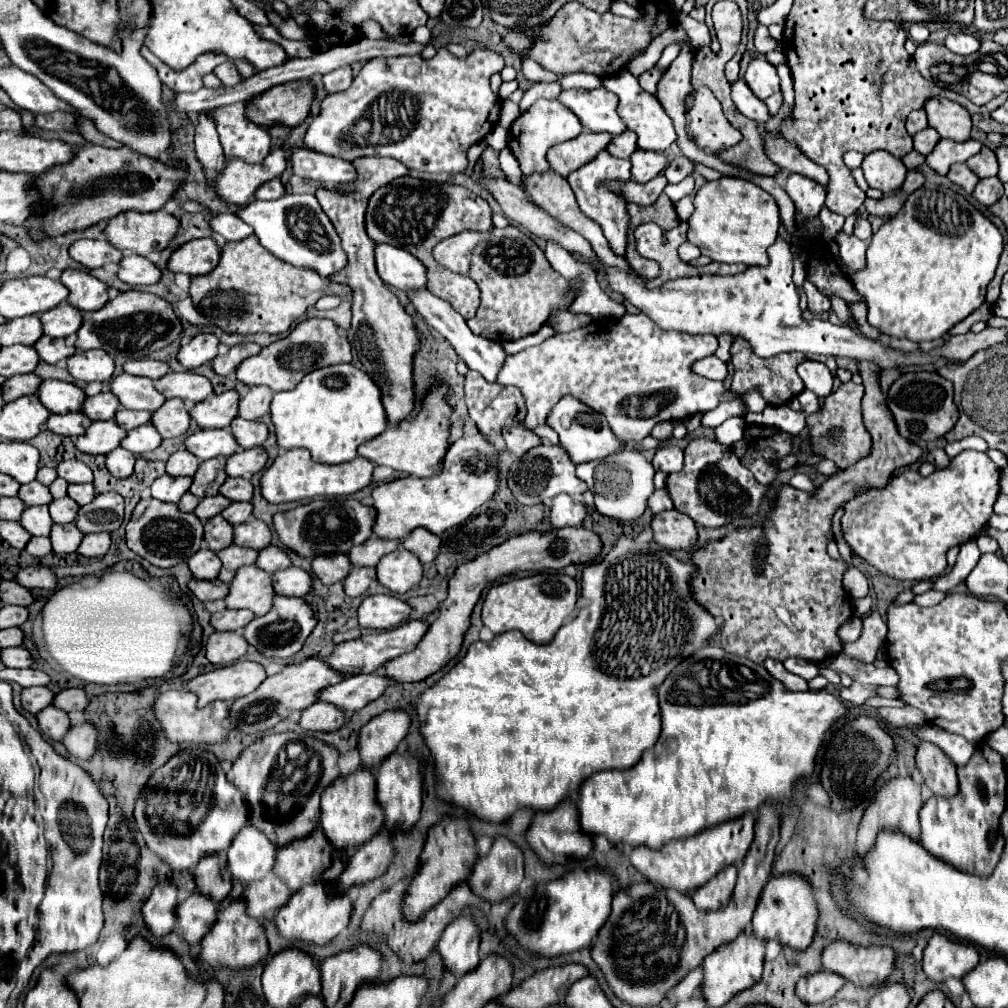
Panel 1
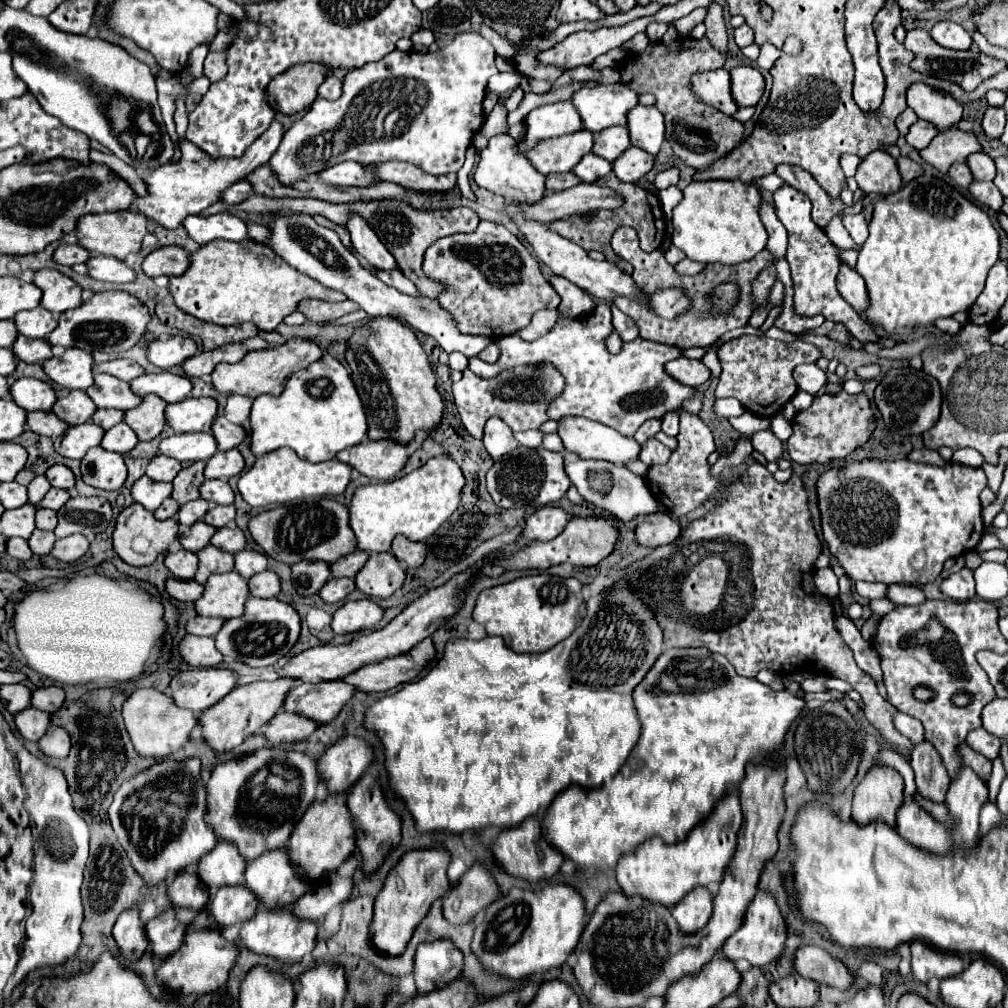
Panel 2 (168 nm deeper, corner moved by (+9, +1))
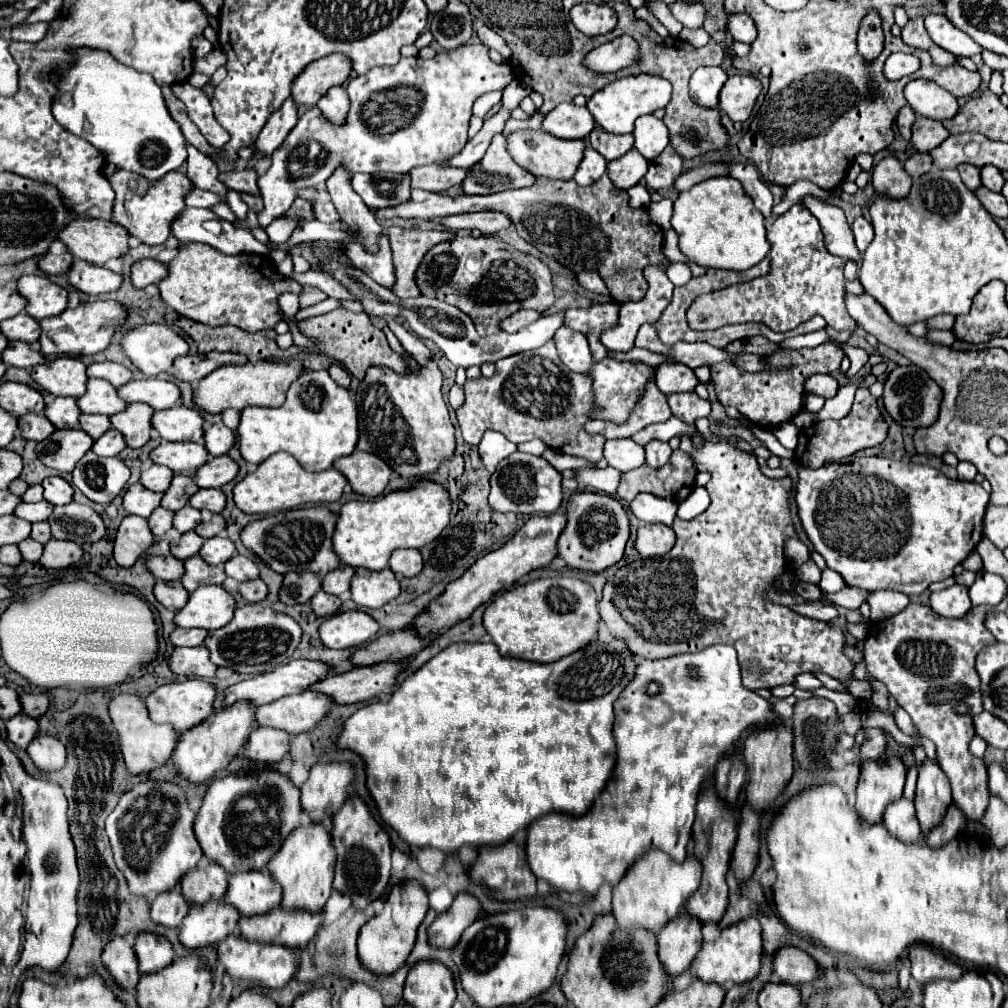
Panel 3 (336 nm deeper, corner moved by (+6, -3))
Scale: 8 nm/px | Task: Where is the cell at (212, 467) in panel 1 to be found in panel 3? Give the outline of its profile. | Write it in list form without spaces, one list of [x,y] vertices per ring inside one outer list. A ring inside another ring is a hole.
[[[174,475],[170,489],[164,493],[162,497],[162,507],[170,509],[170,511],[178,511],[184,505],[188,505],[188,499],[198,491],[198,487],[194,485],[192,477],[184,477],[184,475]]]

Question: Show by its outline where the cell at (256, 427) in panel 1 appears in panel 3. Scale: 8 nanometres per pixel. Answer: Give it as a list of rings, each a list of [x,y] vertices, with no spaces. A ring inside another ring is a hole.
[[[214,423],[204,429],[204,445],[212,457],[226,455],[228,449],[234,445],[234,431],[228,429],[224,423]]]

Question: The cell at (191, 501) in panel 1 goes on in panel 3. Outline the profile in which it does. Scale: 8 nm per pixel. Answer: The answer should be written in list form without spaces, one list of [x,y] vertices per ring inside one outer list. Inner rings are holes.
[[[158,507],[150,517],[148,517],[148,525],[150,525],[150,531],[156,535],[156,537],[162,537],[170,527],[172,527],[172,511],[166,511],[164,507]]]

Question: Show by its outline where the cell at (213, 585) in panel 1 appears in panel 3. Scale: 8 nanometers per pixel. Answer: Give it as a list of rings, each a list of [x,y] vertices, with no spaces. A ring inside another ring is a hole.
[[[156,581],[156,585],[154,585],[154,597],[166,609],[178,611],[178,609],[182,609],[186,605],[188,591],[180,583],[176,583],[176,581],[172,581],[172,583],[168,583],[168,581]]]

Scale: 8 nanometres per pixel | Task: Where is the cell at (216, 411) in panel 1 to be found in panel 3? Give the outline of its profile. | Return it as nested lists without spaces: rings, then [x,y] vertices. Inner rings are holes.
[[[172,407],[152,415],[152,427],[164,441],[202,441],[204,419],[196,409]]]

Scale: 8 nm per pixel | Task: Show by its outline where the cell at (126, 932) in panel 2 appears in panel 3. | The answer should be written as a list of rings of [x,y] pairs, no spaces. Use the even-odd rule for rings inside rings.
[[[114,937],[104,945],[102,963],[104,963],[106,971],[114,977],[118,987],[122,987],[122,989],[136,987],[136,983],[140,979],[138,961],[136,961],[132,945],[126,943],[124,937]]]

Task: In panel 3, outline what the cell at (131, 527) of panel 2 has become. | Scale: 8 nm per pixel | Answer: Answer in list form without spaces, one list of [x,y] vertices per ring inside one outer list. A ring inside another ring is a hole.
[[[126,515],[118,527],[114,541],[114,559],[120,567],[130,567],[138,557],[146,555],[154,535],[148,529],[148,521],[138,515]]]

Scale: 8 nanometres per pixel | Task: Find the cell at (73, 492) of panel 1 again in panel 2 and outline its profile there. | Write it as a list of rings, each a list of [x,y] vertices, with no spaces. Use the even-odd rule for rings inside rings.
[[[51,487],[49,493],[45,495],[45,499],[39,503],[39,507],[47,507],[47,509],[59,509],[63,507],[63,503],[67,503],[67,499],[71,499],[71,491],[59,491],[57,487]]]

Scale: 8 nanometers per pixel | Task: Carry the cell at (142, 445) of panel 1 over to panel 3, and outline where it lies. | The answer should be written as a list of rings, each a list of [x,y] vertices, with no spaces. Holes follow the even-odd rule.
[[[110,429],[110,431],[106,431],[100,439],[94,441],[92,451],[94,451],[96,455],[102,455],[102,457],[114,457],[114,455],[118,455],[124,447],[126,447],[124,437],[122,437],[116,429]]]

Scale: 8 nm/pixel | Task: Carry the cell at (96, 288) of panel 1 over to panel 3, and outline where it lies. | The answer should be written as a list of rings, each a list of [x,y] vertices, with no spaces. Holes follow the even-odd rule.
[[[22,275],[18,279],[18,293],[26,299],[26,313],[36,321],[40,321],[44,317],[60,315],[68,303],[68,291],[62,289],[60,285],[52,283],[46,275]]]

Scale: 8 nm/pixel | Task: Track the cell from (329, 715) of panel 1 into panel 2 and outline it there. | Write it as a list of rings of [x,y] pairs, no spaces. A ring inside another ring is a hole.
[[[279,711],[265,729],[269,745],[291,743],[307,739],[319,725],[313,719],[303,719],[301,715],[287,715],[287,711]]]

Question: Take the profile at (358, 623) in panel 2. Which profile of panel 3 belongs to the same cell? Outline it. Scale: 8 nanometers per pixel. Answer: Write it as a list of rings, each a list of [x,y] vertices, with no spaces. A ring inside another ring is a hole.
[[[344,611],[324,619],[318,633],[328,649],[352,649],[374,637],[378,629],[378,623],[364,611]]]

